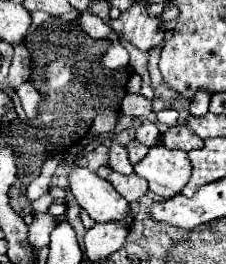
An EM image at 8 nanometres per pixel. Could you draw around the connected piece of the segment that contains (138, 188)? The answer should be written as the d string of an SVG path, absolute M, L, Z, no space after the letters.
M101 166L97 170L97 176L109 180L117 192L131 204L131 202L137 202L145 192L147 192L147 184L141 176L137 176L135 172L129 174L129 176L121 176L119 172L113 172L109 166Z

